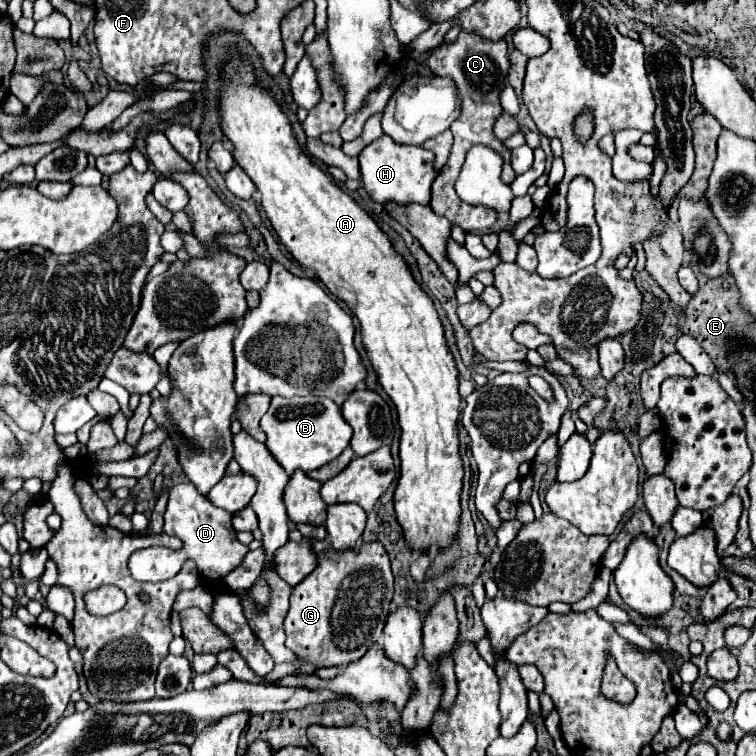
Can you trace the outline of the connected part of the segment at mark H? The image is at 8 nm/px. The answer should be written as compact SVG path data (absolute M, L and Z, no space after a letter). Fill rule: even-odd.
M382 135L380 139L376 139L368 147L364 147L362 153L358 155L358 159L360 159L362 187L372 197L372 201L376 201L380 205L386 205L386 203L428 205L430 203L432 183L440 173L434 167L432 151L426 151L422 145L402 147L400 143L394 143L394 139L390 139L388 135Z

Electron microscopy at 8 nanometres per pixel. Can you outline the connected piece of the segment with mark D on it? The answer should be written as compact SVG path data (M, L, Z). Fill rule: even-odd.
M180 483L180 485L174 485L174 487L170 489L168 507L166 507L166 513L164 513L164 531L166 531L168 535L178 537L178 539L184 543L184 547L180 550L171 550L161 546L154 547L160 547L160 549L162 549L162 555L164 555L166 551L184 551L186 559L194 559L194 563L196 563L196 567L198 567L198 573L200 573L204 585L206 585L212 593L224 593L224 589L226 589L226 577L228 577L236 567L240 567L240 563L244 561L246 553L250 551L246 545L242 545L242 543L236 539L236 531L234 531L234 527L232 527L232 515L230 515L228 511L222 511L222 509L214 507L214 505L208 501L208 497L200 495L200 493L194 489L192 483Z

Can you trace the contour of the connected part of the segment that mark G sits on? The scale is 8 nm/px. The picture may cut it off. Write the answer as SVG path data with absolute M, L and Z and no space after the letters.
M372 541L350 551L328 547L318 553L316 569L292 589L290 609L284 617L286 647L298 657L292 663L274 666L264 681L290 675L298 665L310 661L316 667L346 667L358 661L382 635L390 601L394 597L394 577L382 543Z

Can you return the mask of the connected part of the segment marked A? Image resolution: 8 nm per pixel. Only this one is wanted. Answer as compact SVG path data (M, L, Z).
M232 57L232 65L226 67L226 73L224 77L228 79L228 87L224 87L222 91L222 105L220 105L220 117L222 117L222 131L226 133L226 137L236 145L236 151L234 151L234 157L238 159L238 165L246 171L246 175L254 181L254 185L260 189L262 193L262 207L272 223L272 227L276 229L282 245L288 249L288 253L296 259L298 265L302 267L308 267L308 269L314 269L314 273L318 275L318 279L328 287L328 291L342 299L350 309L352 313L358 317L360 321L360 327L362 327L362 343L364 343L364 349L366 349L366 355L378 375L378 381L380 385L384 387L384 391L388 393L388 397L394 401L396 405L396 411L398 411L398 423L400 423L400 429L402 429L402 435L400 435L400 479L398 479L398 485L396 485L396 491L394 491L394 511L396 511L396 519L404 531L404 539L406 539L406 545L412 553L428 553L432 547L436 547L438 551L446 551L448 547L452 547L452 543L456 541L458 537L458 529L460 529L460 515L462 515L462 507L460 507L460 491L462 491L462 477L464 477L464 463L460 459L460 439L458 439L458 429L456 429L456 423L458 423L458 415L460 415L460 393L458 393L458 367L456 367L456 361L454 361L454 355L450 353L450 347L446 343L446 337L444 337L444 325L436 313L436 307L434 307L434 301L428 293L422 291L422 287L416 283L416 279L412 277L412 271L406 263L406 259L396 253L396 249L392 247L388 235L374 223L374 219L364 211L360 209L354 199L344 193L340 187L336 187L332 183L332 177L324 171L320 171L318 165L314 165L310 161L308 155L302 153L302 149L298 147L296 139L294 139L294 133L290 129L290 121L288 117L280 111L280 107L274 103L272 99L272 93L270 91L264 91L262 87L256 85L254 81L254 73L252 73L252 67L248 61L244 59L238 59L238 57Z

